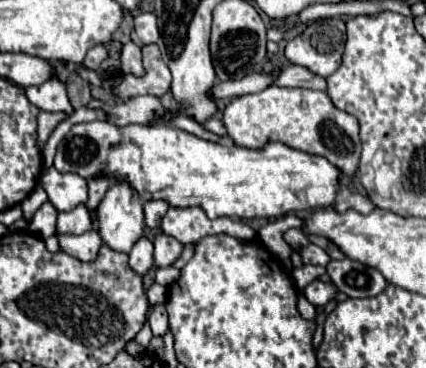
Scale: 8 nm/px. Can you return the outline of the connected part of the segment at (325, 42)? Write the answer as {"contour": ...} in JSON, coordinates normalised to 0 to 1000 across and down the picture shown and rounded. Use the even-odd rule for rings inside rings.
{"contour":[[[798,49],[746,54],[718,71],[718,82],[671,120],[676,168],[728,190],[742,207],[775,207],[798,179],[808,141],[808,60]]]}

